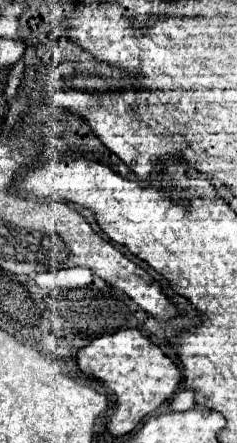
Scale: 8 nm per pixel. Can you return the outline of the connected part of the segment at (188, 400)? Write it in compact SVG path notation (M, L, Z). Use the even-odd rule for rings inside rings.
M183 389L177 392L172 402L170 402L170 409L172 412L183 412L194 407L194 391Z

